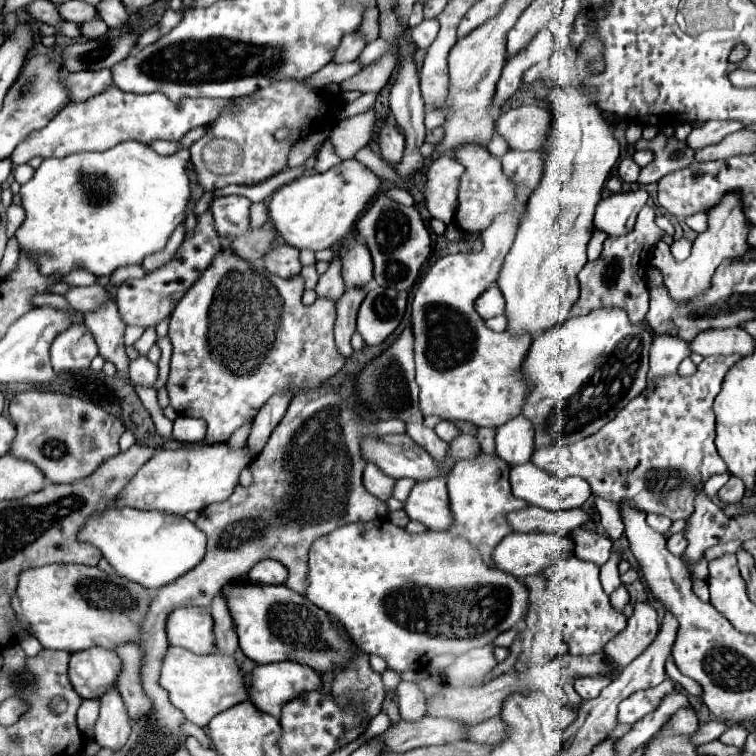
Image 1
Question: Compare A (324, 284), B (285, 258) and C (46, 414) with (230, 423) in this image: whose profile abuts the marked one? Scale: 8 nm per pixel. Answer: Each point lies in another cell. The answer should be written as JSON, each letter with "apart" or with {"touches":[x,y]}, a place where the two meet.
{"A":{"touches":[328,298]},"B":{"touches":[279,277]},"C":"apart"}

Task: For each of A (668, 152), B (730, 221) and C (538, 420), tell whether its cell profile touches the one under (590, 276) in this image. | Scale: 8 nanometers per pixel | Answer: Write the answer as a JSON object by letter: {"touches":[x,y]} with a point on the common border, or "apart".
{"A":"apart","B":{"touches":[651,252]},"C":{"touches":[609,306]}}

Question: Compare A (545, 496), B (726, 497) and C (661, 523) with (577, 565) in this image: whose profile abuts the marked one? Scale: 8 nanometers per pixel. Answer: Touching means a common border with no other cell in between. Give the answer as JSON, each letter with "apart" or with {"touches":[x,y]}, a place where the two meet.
{"A":"apart","B":"apart","C":"apart"}

